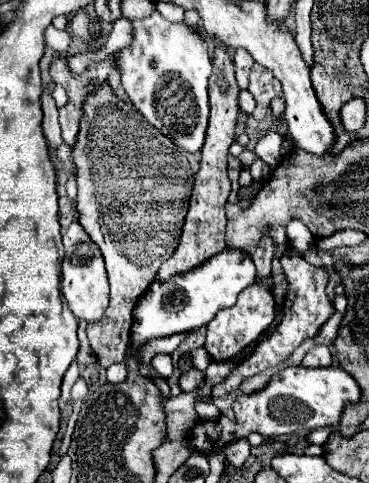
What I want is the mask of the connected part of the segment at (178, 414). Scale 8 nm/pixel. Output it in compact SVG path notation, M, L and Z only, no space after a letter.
M204 386L196 392L188 392L188 394L180 394L176 398L164 400L168 440L184 440L186 438L186 428L190 428L190 424L198 424L200 416L194 408L194 402L196 402L196 396L210 394L208 388L210 386Z

